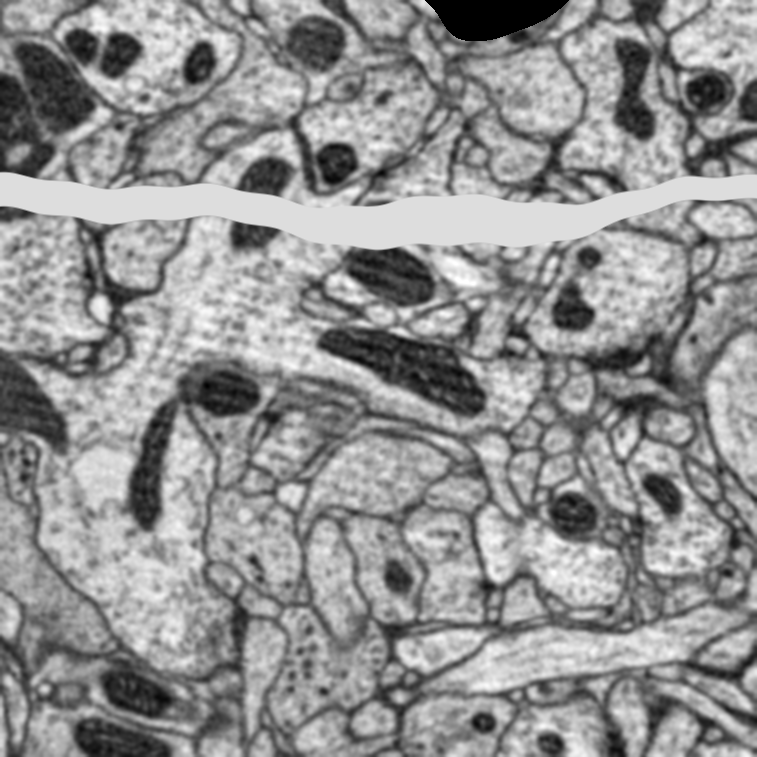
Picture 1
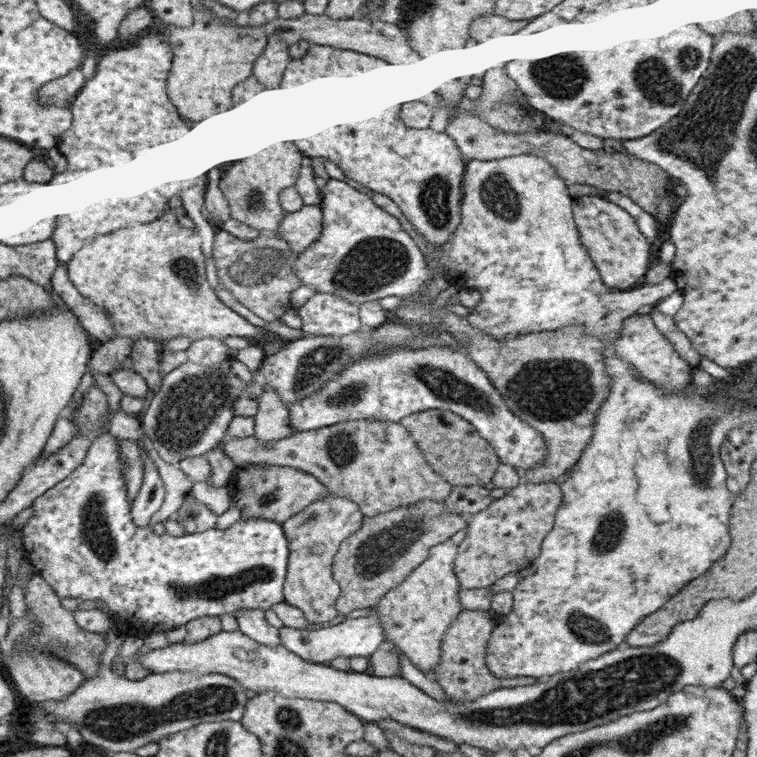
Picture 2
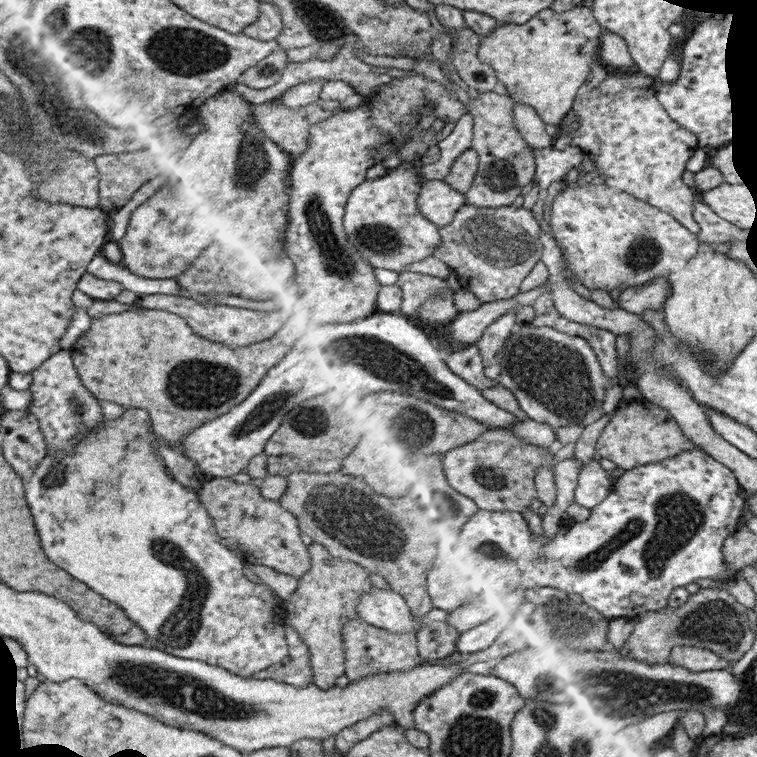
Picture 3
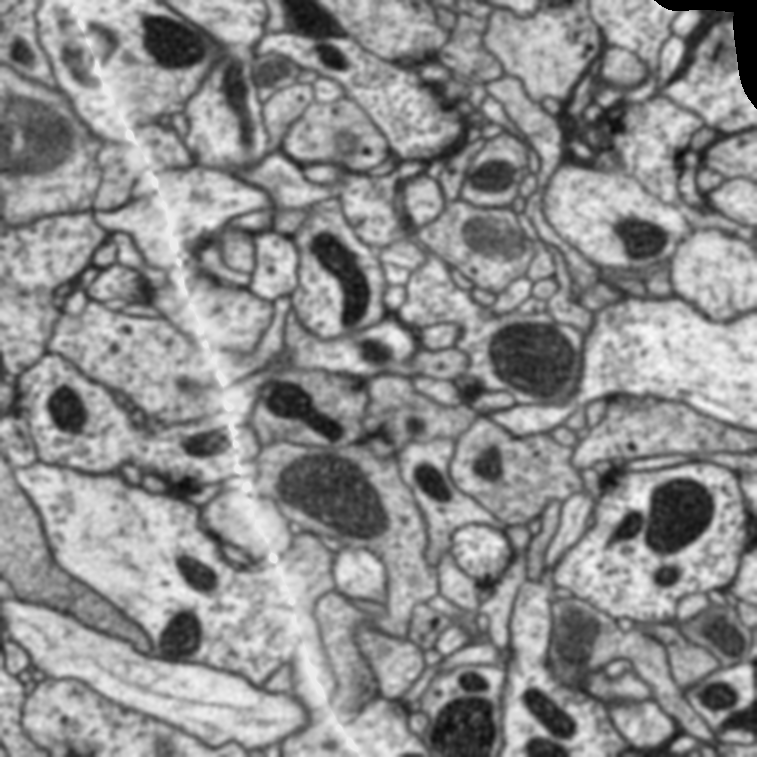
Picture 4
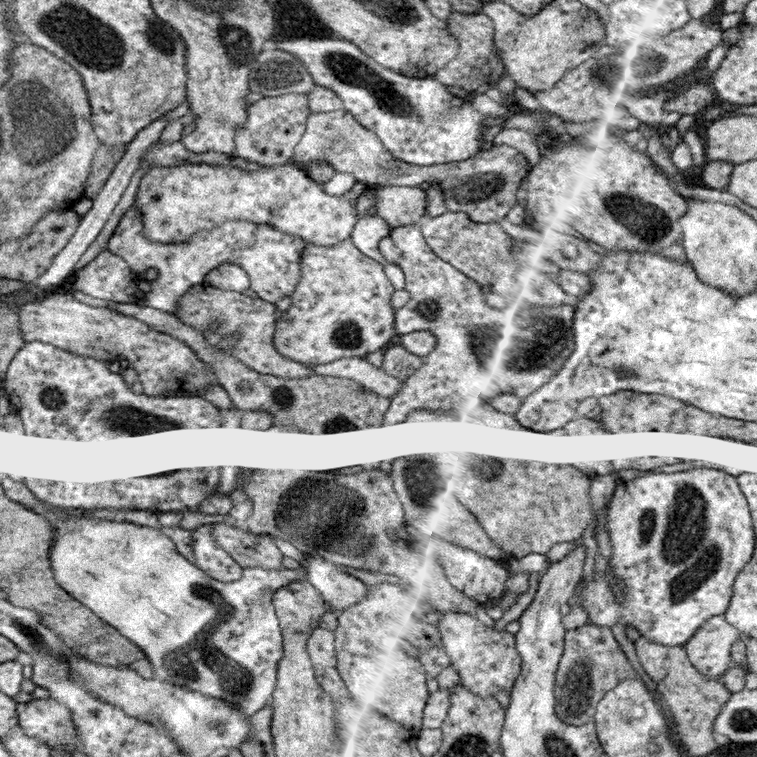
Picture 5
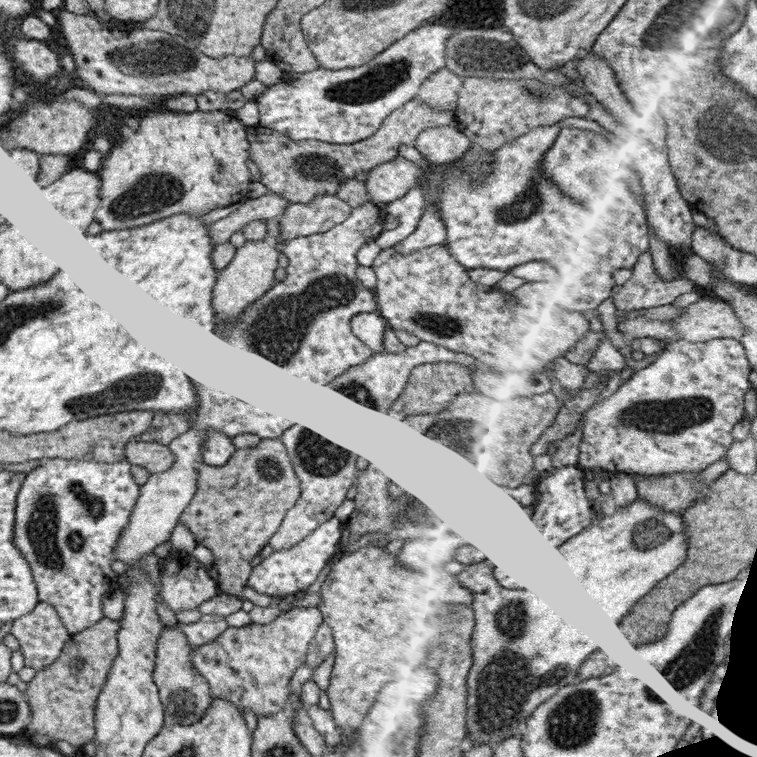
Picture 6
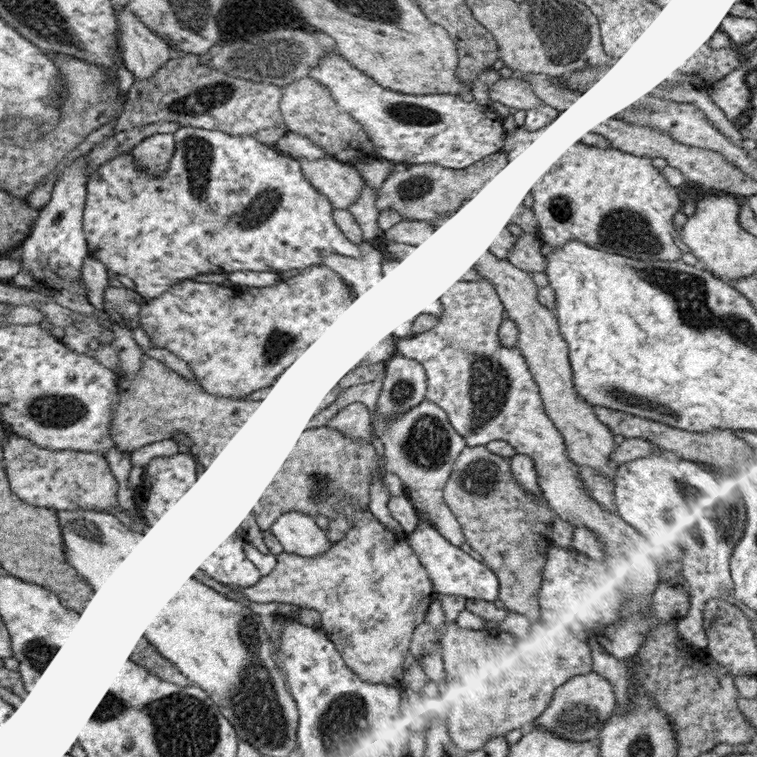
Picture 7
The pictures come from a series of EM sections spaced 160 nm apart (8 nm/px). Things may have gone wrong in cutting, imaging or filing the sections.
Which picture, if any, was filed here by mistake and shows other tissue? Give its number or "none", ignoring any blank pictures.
none

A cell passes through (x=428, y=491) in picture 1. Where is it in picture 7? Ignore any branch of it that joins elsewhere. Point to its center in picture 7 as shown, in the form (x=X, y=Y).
(x=509, y=529)

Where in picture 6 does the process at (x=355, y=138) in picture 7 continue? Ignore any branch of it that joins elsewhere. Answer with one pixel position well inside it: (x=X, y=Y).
(x=440, y=90)

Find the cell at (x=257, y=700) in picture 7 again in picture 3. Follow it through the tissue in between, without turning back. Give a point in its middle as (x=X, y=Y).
(x=110, y=513)

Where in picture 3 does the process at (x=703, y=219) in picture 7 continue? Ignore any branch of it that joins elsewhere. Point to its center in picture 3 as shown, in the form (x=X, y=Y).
(x=716, y=306)

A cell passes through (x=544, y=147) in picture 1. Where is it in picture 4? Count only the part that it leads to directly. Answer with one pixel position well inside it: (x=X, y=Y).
(x=492, y=180)

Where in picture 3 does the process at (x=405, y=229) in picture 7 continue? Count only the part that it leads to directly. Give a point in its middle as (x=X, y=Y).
(x=490, y=251)

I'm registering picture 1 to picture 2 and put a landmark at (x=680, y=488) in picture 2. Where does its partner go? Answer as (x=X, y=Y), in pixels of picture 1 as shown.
(x=78, y=487)

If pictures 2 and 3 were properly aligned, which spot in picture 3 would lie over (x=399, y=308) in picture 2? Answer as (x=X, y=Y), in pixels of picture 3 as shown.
(x=356, y=289)

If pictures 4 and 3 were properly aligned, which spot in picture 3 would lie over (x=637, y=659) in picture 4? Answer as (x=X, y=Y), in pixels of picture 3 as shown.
(x=636, y=662)

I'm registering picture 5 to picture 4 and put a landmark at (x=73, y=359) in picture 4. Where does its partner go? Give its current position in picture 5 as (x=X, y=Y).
(x=65, y=348)

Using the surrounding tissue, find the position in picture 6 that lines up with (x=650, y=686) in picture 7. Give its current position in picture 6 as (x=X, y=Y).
(x=128, y=677)

